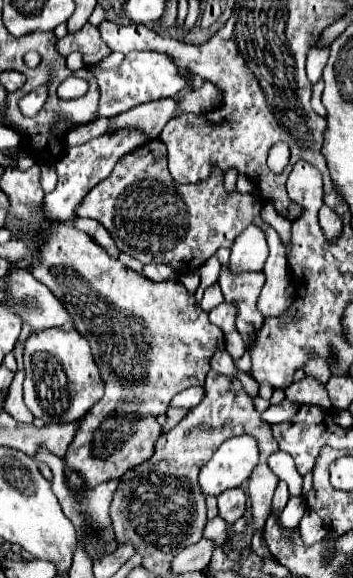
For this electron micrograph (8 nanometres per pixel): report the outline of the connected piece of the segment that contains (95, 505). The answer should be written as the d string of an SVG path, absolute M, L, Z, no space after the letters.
M39 450L37 456L35 456L35 460L47 462L49 468L53 470L53 474L55 474L55 478L53 478L53 492L55 492L55 496L59 498L59 504L61 504L65 516L75 524L77 536L81 538L87 528L97 526L97 530L101 530L101 534L103 534L103 540L109 542L107 550L113 552L113 550L117 548L117 542L115 542L115 536L113 536L113 532L111 532L111 528L109 528L109 526L111 526L111 520L109 520L109 504L111 504L113 492L115 492L115 488L117 488L119 482L117 482L117 480L109 480L109 482L103 482L103 484L99 484L99 486L95 486L95 488L87 488L83 494L73 494L73 492L67 488L67 484L65 484L65 468L63 468L63 462L61 462L55 454L51 454L51 452L47 452L47 450Z

